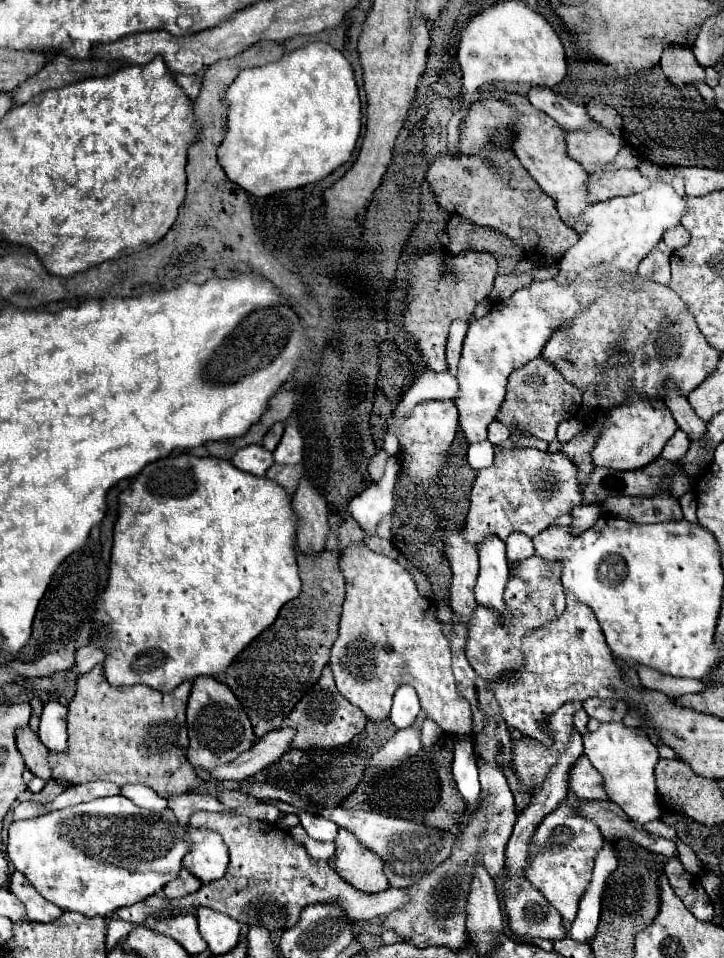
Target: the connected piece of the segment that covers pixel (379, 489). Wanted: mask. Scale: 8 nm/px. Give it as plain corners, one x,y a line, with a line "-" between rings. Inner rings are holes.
389,458
385,464
385,474
379,482
373,482
363,494
357,494
347,512
359,522
359,526
369,534
375,536
377,522
395,508
395,482
399,474
397,458

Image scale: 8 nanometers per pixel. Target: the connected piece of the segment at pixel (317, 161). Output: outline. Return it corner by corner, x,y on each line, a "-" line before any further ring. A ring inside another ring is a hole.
311,42
273,64
241,70
227,90
227,114
227,134
217,148
219,164
231,182
257,198
323,180
351,158
361,132
361,100
353,68
339,50
325,42

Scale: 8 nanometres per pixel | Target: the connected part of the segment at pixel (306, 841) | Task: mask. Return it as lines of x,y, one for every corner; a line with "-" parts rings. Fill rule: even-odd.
301,824
295,826
295,828
291,828
289,834
309,852
311,860
317,860
317,862
319,862
319,860
325,860
325,862
329,862
329,860
333,858
333,854
335,854
335,844
333,844
333,842
317,842
317,840
313,840
313,838
303,830

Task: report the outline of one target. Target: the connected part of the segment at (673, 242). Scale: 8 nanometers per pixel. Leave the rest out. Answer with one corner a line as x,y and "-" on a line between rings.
675,226
675,228
671,228
671,230
665,230
663,240
665,240
665,244
667,244
671,250
679,250
679,248
687,246
689,234
687,234
687,230
685,230
683,226

